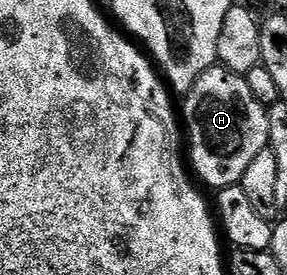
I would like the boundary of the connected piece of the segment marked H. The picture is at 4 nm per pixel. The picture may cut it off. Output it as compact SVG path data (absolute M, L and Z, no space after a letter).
M220 64L207 68L207 72L195 80L189 93L184 95L183 102L183 126L187 131L187 154L191 159L192 173L198 179L201 177L207 185L213 186L214 191L238 185L251 160L255 160L255 156L268 147L267 107L255 100L251 88L247 88L245 77Z

